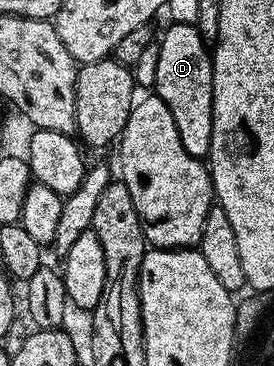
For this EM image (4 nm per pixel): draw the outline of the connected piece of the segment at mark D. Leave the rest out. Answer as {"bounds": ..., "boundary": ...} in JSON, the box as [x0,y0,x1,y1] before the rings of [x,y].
{"bounds":[153,22,213,160],"boundary":[[[171,22],[168,30],[157,38],[160,52],[158,53],[156,82],[153,92],[165,105],[173,116],[173,124],[177,124],[177,136],[181,136],[181,144],[189,156],[200,160],[206,159],[211,152],[213,140],[213,54],[208,43],[203,41],[198,25],[189,22]]]}

